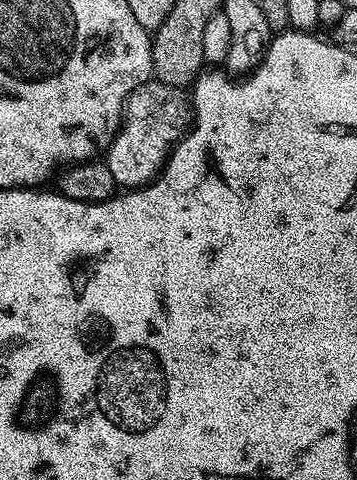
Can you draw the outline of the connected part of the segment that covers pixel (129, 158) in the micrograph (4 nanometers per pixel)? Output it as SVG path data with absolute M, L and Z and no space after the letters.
M156 78L150 79L148 84L140 84L129 95L121 130L107 153L107 163L111 174L115 174L115 182L125 190L152 184L169 158L171 145L190 124L191 108L182 89L167 86Z

